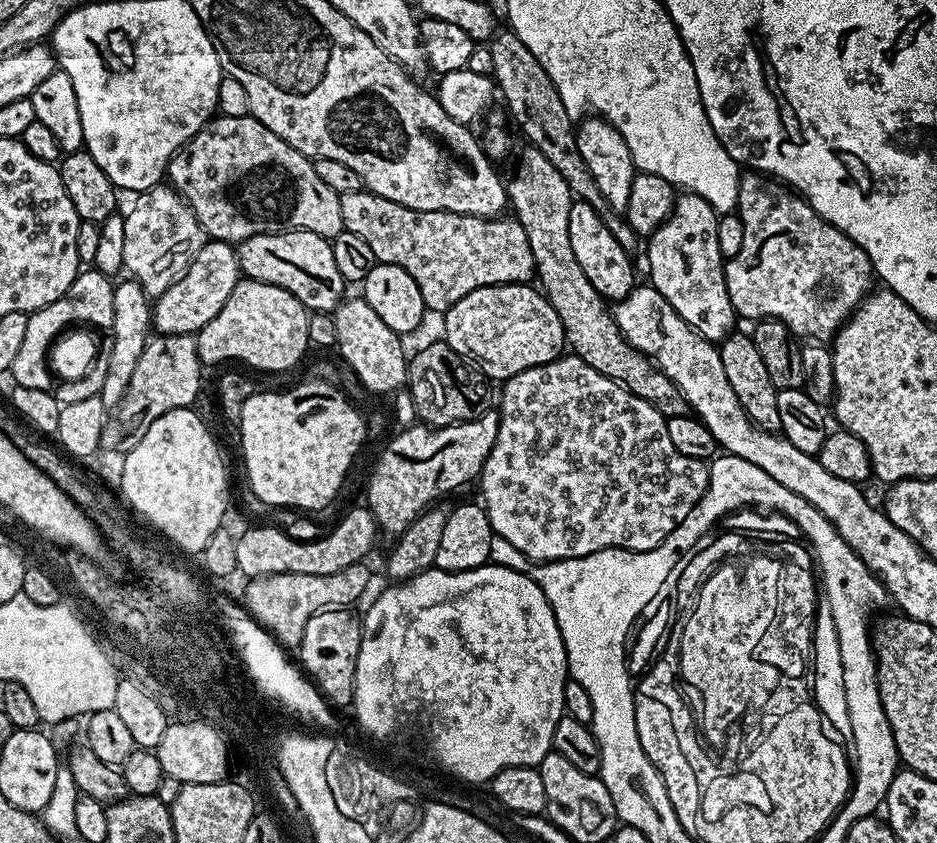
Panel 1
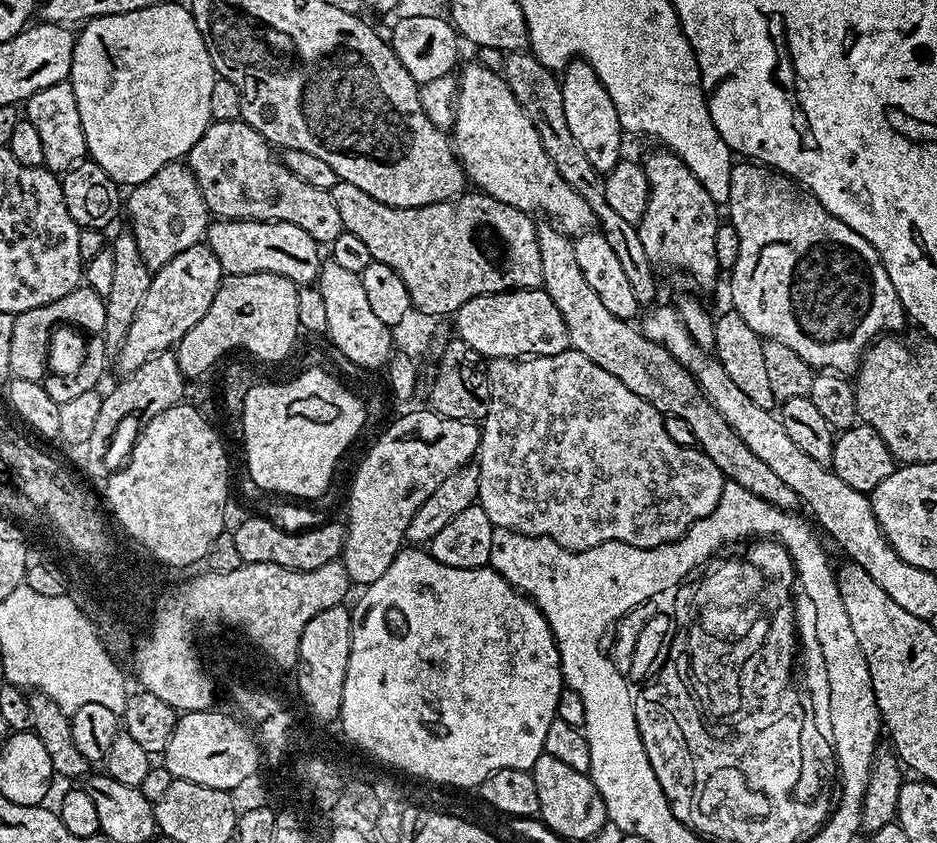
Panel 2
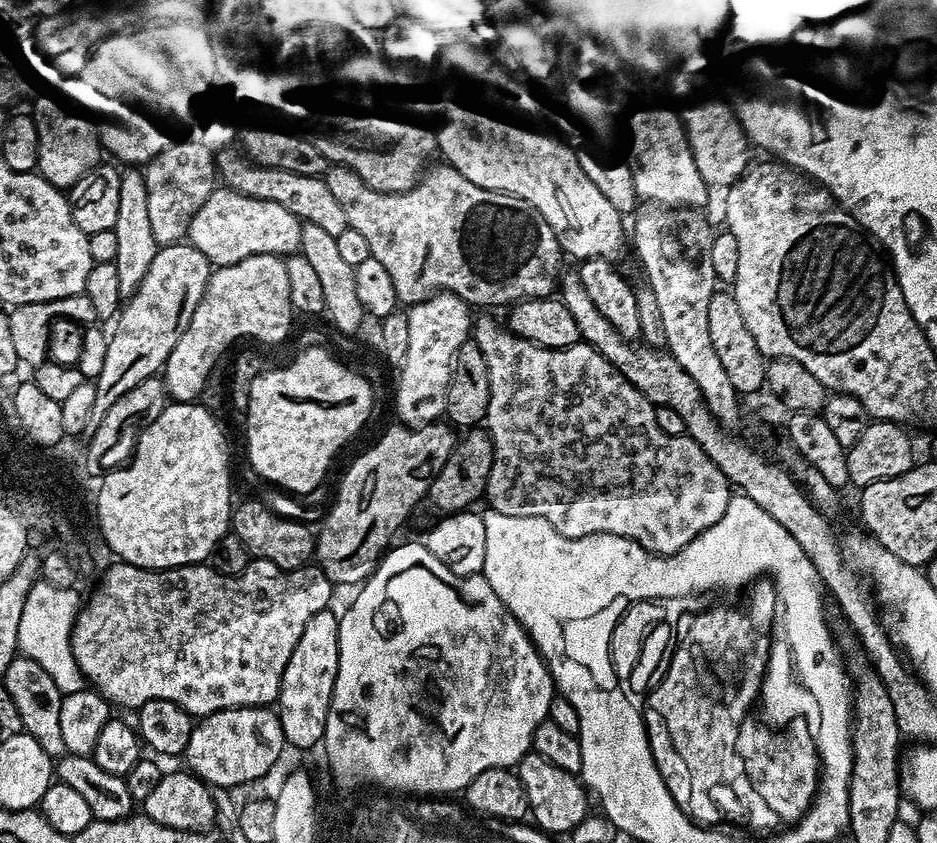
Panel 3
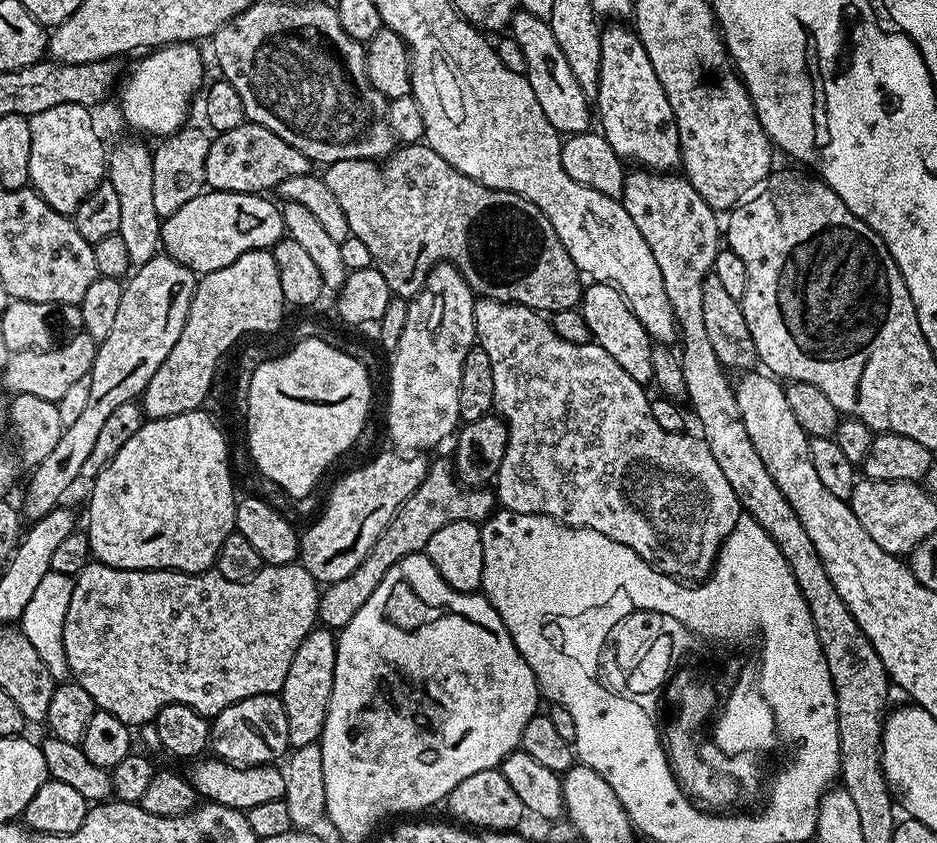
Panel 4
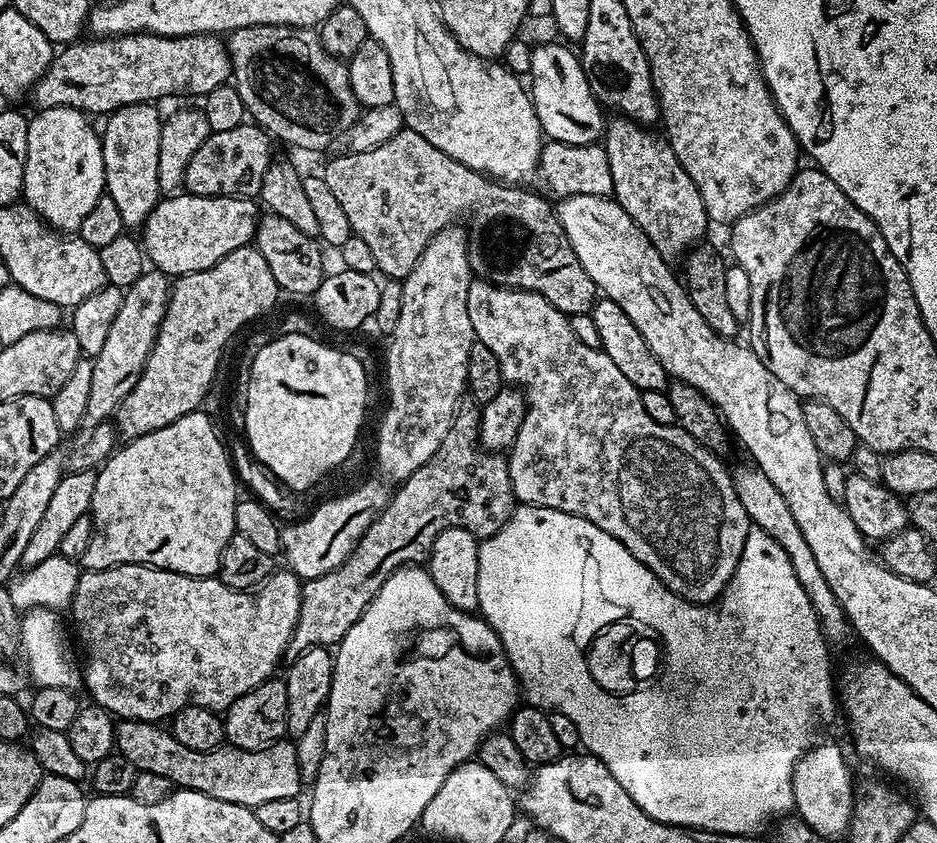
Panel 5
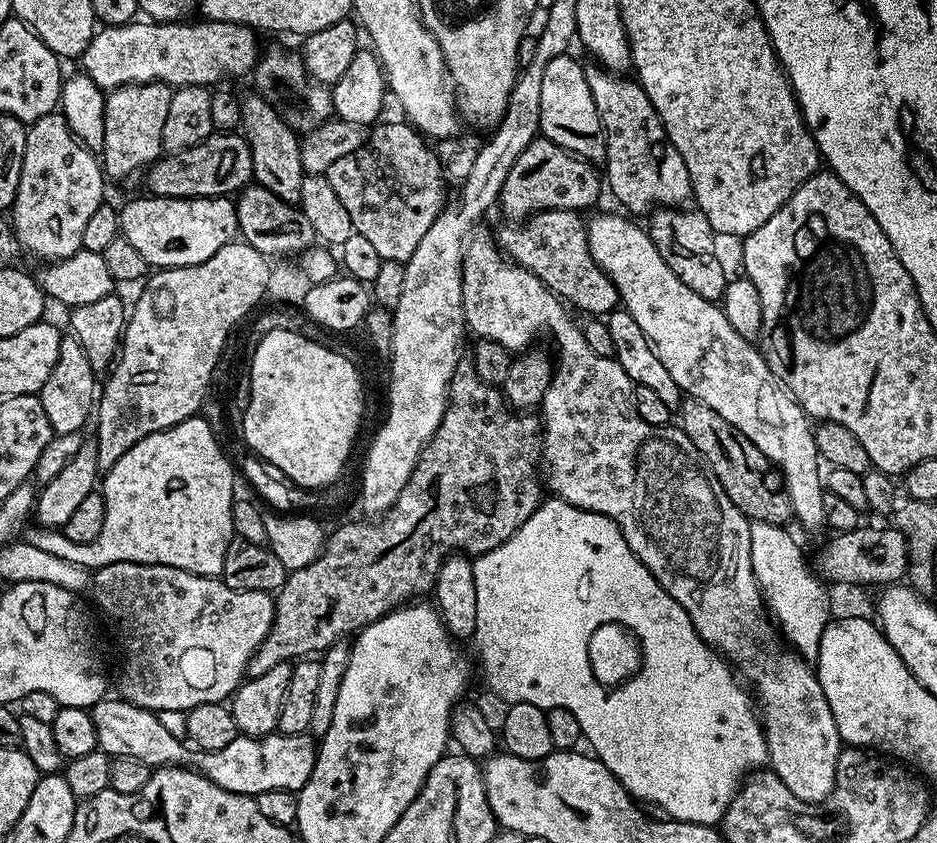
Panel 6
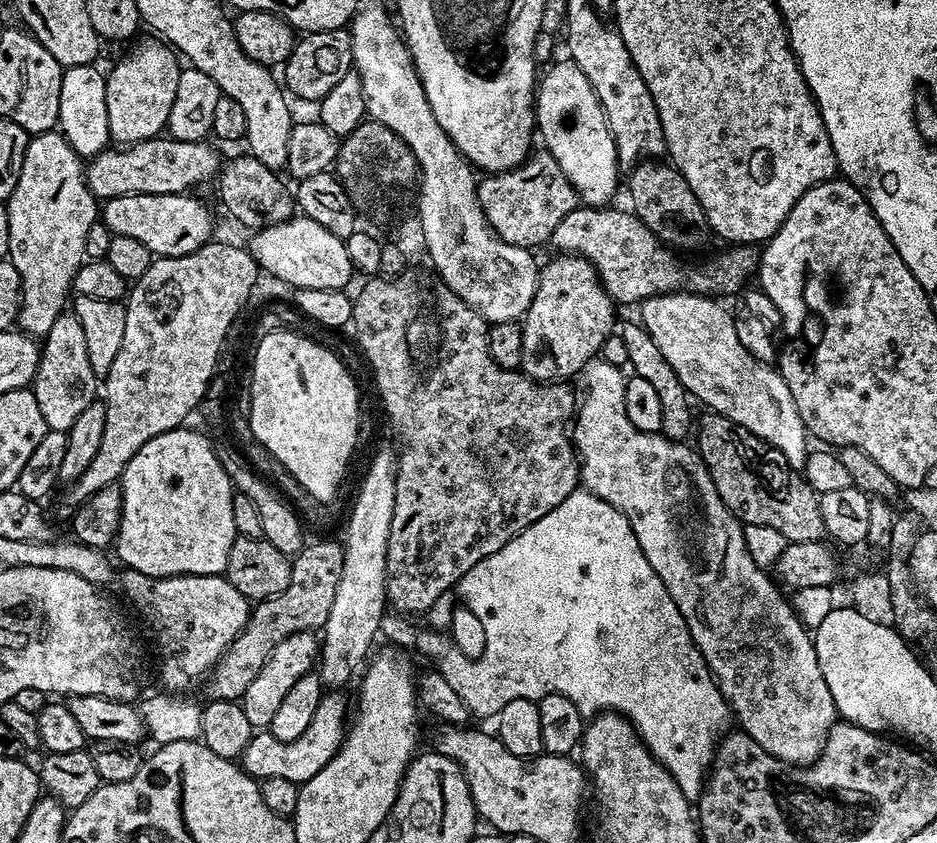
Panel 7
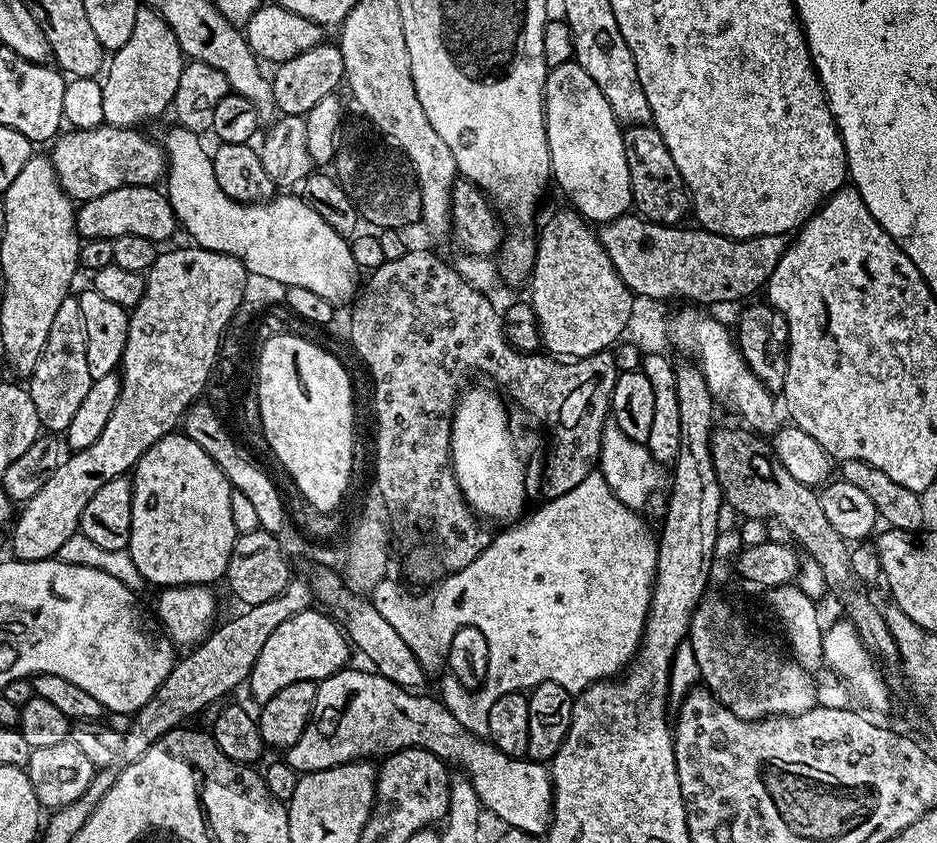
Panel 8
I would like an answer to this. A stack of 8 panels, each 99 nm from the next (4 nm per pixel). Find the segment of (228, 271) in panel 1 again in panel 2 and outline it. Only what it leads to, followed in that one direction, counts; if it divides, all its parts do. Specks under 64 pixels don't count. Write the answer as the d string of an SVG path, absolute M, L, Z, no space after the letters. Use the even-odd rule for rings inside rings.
M204 242L190 246L190 250L182 250L182 254L155 269L150 290L146 290L146 298L142 298L142 306L138 306L138 314L134 314L134 322L130 322L130 330L118 353L121 373L138 370L138 366L150 357L175 349L186 330L190 330L190 326L210 310L210 302L214 302L221 279L218 258Z

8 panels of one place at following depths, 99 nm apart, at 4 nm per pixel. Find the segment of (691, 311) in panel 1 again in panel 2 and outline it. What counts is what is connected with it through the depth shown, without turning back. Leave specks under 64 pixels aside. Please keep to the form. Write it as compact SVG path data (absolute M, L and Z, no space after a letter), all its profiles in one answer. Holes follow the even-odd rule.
M656 150L642 160L650 186L650 202L642 214L638 229L643 249L657 269L673 268L685 272L700 288L708 288L721 271L714 254L714 238L722 217L716 213L718 202L706 194L706 186L674 153Z

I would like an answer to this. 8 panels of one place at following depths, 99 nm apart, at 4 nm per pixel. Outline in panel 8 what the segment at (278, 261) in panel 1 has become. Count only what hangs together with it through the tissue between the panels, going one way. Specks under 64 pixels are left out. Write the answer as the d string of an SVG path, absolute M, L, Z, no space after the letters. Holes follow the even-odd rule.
M139 184L138 186L121 186L118 190L110 190L110 194L102 194L98 198L83 201L76 213L76 231L84 240L102 238L113 241L122 234L142 234L142 238L163 242L178 232L178 221L167 195L159 187Z

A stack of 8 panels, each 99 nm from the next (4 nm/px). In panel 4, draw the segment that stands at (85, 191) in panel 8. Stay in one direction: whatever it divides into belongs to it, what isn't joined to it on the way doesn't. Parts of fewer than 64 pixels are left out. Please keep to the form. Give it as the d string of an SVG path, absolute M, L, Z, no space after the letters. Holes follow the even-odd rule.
M246 122L242 126L234 126L234 130L219 133L212 140L206 158L204 182L209 189L217 192L250 192L268 194L279 189L282 182L290 178L307 176L310 172L310 161L302 150L290 146L274 130L266 130L266 126Z

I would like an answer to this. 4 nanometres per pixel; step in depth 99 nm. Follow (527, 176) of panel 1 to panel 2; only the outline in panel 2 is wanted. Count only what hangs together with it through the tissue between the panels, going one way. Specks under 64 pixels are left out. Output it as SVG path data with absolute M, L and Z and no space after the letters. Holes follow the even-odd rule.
M551 222L537 223L538 250L542 253L542 288L554 300L555 306L566 322L569 331L571 351L586 354L594 366L602 366L606 374L614 374L626 390L634 390L638 398L650 402L664 416L683 418L686 426L694 433L695 447L718 466L725 481L750 490L750 494L758 494L766 502L784 512L792 512L801 507L798 494L766 466L750 448L746 446L730 426L722 414L710 402L708 395L700 388L695 375L689 372L666 350L662 344L644 336L635 323L614 318L610 310L606 310L602 298L594 294L590 282L582 278L582 270L578 270L578 258L574 258L574 243L565 233Z

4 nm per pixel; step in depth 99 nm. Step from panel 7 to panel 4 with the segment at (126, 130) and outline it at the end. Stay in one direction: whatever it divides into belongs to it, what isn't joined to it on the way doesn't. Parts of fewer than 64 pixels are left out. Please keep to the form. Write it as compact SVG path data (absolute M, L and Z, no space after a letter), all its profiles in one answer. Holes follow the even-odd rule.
M124 140L106 156L106 180L114 186L121 204L121 223L119 236L126 245L133 266L150 262L162 248L160 225L162 218L154 210L154 166L153 149L147 148L140 140Z

